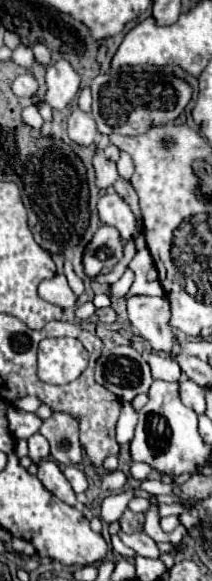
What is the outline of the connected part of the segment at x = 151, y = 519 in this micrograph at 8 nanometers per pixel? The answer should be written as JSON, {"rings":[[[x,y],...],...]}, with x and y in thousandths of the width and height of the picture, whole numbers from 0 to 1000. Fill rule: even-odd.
{"rings":[[[726,867],[698,881],[689,881],[689,902],[679,902],[679,916],[736,929],[736,933],[811,933],[811,936],[840,936],[858,926],[802,926],[802,919],[783,919],[764,909],[755,909],[755,898],[745,898],[745,867]]]}

